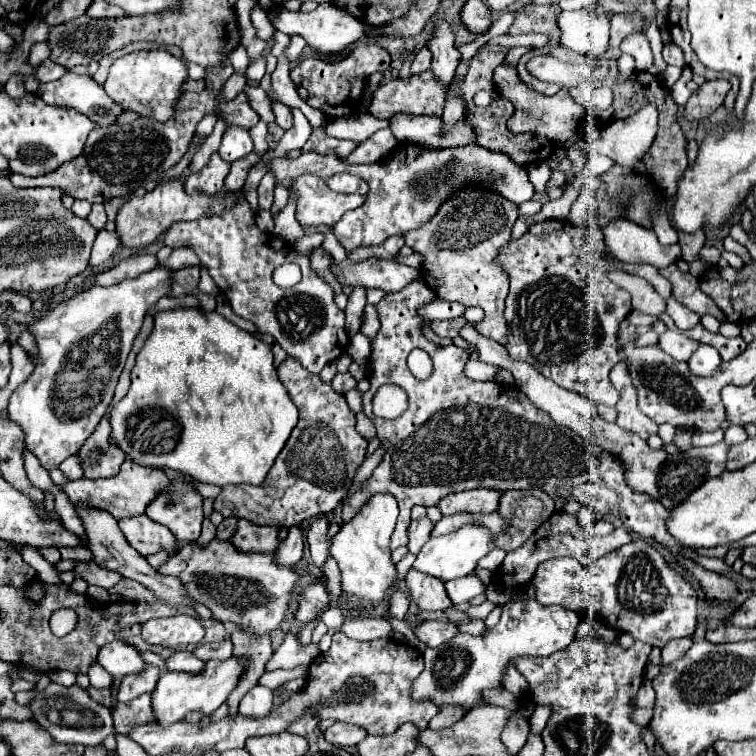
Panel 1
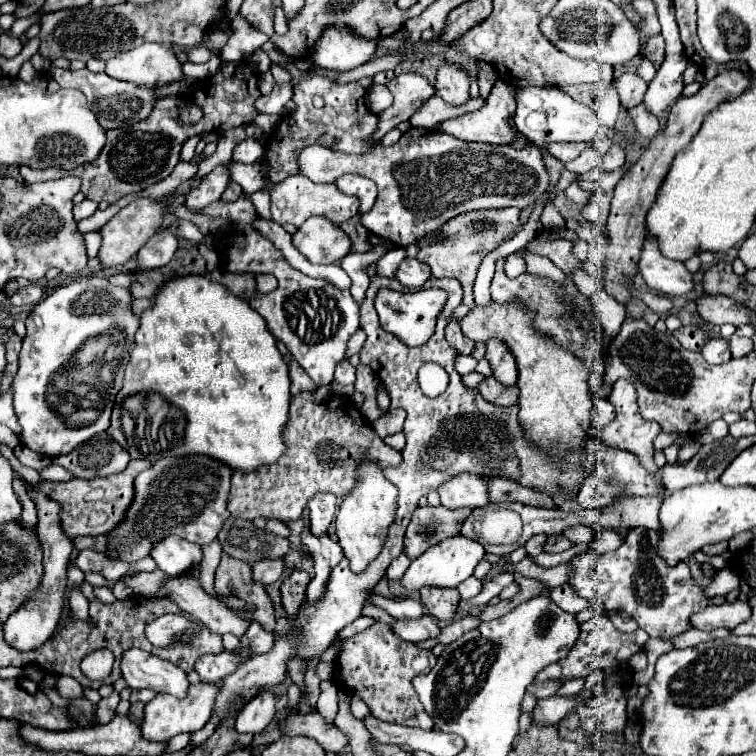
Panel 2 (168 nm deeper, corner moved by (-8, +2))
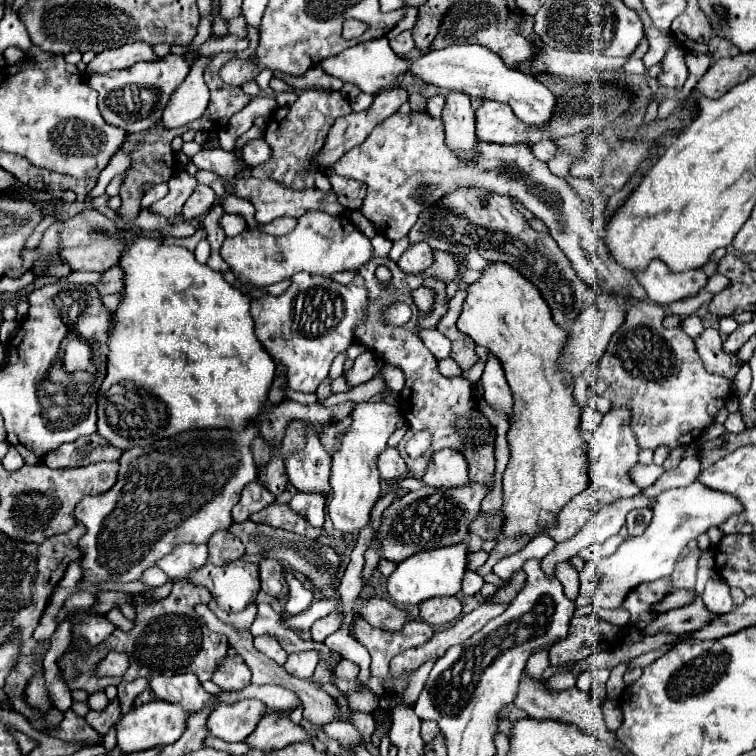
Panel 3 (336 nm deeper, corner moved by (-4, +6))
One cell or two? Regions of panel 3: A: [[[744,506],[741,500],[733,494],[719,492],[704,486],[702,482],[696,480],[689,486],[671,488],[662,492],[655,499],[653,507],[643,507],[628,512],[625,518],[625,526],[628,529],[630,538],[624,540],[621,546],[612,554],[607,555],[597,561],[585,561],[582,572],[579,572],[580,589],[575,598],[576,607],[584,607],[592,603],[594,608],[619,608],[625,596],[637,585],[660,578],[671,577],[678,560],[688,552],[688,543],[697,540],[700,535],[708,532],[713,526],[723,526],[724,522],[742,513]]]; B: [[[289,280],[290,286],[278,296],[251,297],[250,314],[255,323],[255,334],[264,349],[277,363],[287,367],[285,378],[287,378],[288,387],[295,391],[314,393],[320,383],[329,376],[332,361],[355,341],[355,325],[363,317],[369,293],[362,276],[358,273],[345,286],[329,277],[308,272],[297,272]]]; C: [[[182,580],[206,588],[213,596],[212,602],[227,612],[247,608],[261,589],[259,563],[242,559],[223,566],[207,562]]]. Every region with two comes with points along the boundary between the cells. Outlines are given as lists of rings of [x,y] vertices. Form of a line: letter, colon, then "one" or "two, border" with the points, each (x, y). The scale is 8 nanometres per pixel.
A: two, border (653, 507), (649, 524), (639, 535), (630, 537)
B: one
C: one

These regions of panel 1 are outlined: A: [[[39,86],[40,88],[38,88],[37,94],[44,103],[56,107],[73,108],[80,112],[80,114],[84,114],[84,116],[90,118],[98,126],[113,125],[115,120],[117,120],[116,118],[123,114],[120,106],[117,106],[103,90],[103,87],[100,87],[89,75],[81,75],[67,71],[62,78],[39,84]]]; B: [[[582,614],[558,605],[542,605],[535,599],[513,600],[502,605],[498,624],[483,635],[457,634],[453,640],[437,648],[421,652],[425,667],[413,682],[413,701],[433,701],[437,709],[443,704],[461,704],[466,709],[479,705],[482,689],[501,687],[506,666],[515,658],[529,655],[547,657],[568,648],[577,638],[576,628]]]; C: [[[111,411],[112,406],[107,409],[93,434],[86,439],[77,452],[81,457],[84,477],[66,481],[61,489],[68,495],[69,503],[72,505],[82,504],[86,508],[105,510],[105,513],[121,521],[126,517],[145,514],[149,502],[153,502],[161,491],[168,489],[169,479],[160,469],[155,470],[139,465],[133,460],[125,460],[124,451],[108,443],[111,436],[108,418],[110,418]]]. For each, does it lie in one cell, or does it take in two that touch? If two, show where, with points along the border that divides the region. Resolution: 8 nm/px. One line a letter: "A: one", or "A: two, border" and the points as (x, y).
A: one
B: one
C: two, border (125, 460), (119, 467), (119, 470), (109, 477), (83, 477)

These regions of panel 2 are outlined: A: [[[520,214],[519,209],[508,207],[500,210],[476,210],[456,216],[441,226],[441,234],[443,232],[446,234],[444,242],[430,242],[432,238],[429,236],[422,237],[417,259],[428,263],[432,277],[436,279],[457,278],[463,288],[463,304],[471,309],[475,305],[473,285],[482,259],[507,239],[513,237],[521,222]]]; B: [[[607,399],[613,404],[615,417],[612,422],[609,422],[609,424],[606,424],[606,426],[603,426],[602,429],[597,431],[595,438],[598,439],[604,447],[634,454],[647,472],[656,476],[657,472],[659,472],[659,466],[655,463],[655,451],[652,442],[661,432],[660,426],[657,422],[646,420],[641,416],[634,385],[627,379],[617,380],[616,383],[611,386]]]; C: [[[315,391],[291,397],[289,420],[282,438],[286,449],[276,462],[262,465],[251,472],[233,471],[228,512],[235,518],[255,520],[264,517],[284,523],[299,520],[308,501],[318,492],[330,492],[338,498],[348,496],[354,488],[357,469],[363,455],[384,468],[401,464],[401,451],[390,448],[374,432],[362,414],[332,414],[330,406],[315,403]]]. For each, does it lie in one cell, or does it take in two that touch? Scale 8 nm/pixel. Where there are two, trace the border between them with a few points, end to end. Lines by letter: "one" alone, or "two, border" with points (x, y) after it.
A: one
B: one
C: one

